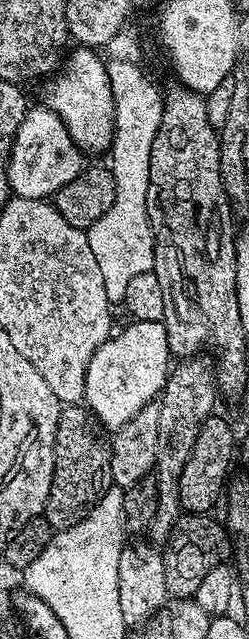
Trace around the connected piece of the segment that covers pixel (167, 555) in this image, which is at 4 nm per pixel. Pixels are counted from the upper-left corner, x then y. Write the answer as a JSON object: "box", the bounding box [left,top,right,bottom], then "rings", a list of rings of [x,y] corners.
{"box":[164,514,232,601],"rings":[[[184,514],[179,517],[164,545],[164,582],[175,601],[189,600],[196,594],[208,570],[227,563],[232,556],[232,536],[210,514]]]}

